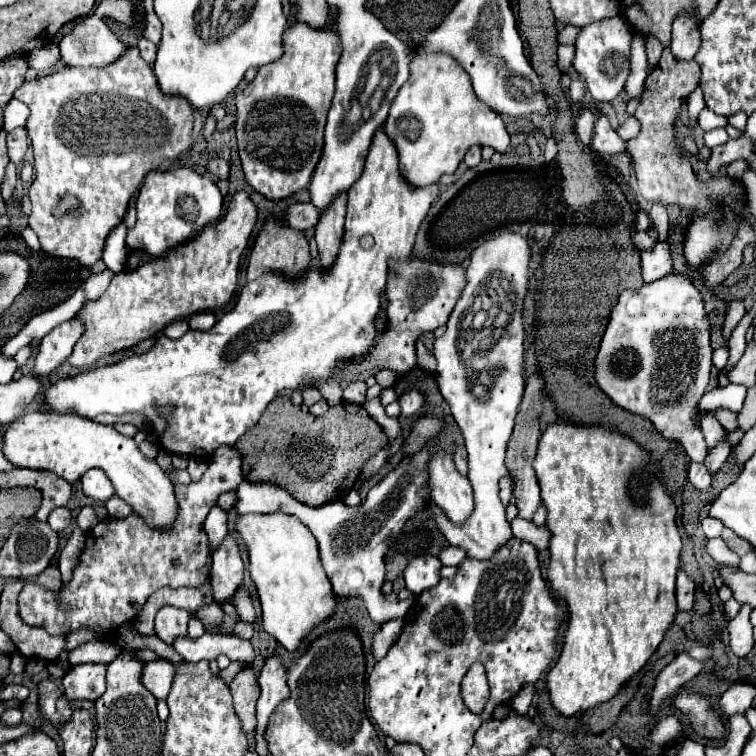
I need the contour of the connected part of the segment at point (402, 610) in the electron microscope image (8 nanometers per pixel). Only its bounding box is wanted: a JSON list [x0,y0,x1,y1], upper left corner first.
[236,450,430,624]

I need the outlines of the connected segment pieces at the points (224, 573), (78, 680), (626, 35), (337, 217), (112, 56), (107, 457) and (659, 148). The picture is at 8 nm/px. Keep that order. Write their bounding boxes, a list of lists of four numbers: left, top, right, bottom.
[[210,534,244,604],[64,664,106,700],[574,16,630,102],[316,192,346,270],[60,14,126,66],[2,410,176,530],[626,50,742,216]]

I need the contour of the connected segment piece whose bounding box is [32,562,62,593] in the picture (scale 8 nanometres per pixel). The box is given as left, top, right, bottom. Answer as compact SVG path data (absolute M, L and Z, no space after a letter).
M52 562L42 574L34 576L32 580L38 582L38 584L42 584L42 586L46 586L46 588L52 593L58 592L60 586L62 586L62 578L56 562Z

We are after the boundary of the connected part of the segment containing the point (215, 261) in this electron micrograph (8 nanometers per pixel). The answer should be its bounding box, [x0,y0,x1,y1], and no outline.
[68,192,258,368]

